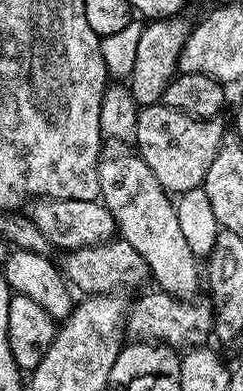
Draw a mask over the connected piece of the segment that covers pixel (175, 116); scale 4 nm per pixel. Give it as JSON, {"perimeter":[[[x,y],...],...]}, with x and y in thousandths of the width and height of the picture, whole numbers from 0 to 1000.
{"perimeter":[[[658,261],[601,266],[564,292],[556,379],[597,402],[605,425],[621,425],[638,455],[683,491],[741,496],[770,486],[802,486],[840,473],[852,435],[868,435],[885,394],[901,394],[909,371],[934,355],[934,317],[918,309],[909,302],[823,307],[716,276],[691,276],[683,266]]]}

